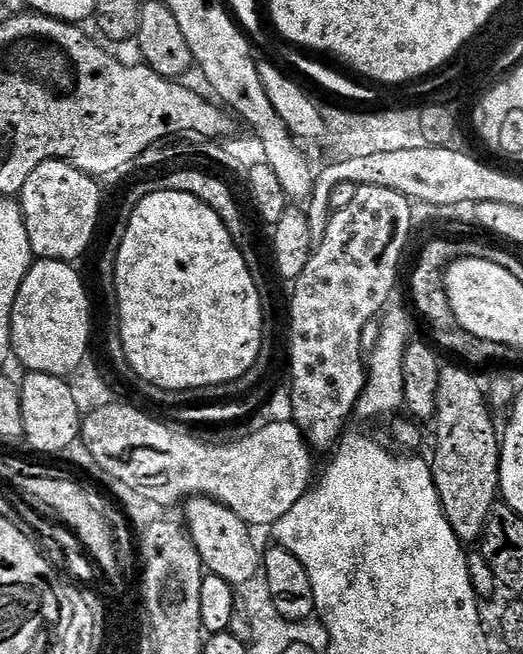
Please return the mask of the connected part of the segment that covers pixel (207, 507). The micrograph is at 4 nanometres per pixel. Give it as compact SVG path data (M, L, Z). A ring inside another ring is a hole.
M197 496L187 501L184 510L183 519L188 533L204 560L205 569L211 575L233 586L251 585L261 575L262 548L256 545L252 537L253 529L234 510L206 496Z

